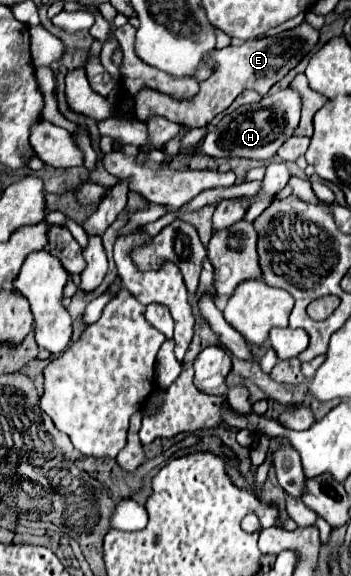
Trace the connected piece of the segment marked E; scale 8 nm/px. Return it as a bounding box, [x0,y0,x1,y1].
[134,24,320,128]

